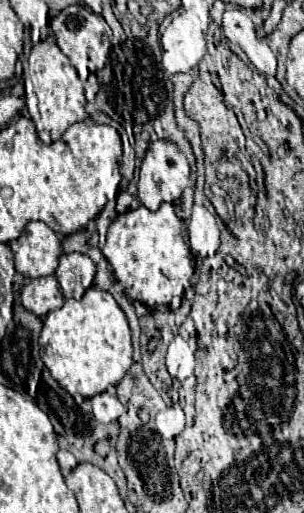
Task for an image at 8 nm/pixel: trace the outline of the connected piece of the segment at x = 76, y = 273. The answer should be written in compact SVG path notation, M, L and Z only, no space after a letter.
M62 254L56 278L66 298L80 300L82 294L92 286L96 274L96 264L86 254Z

